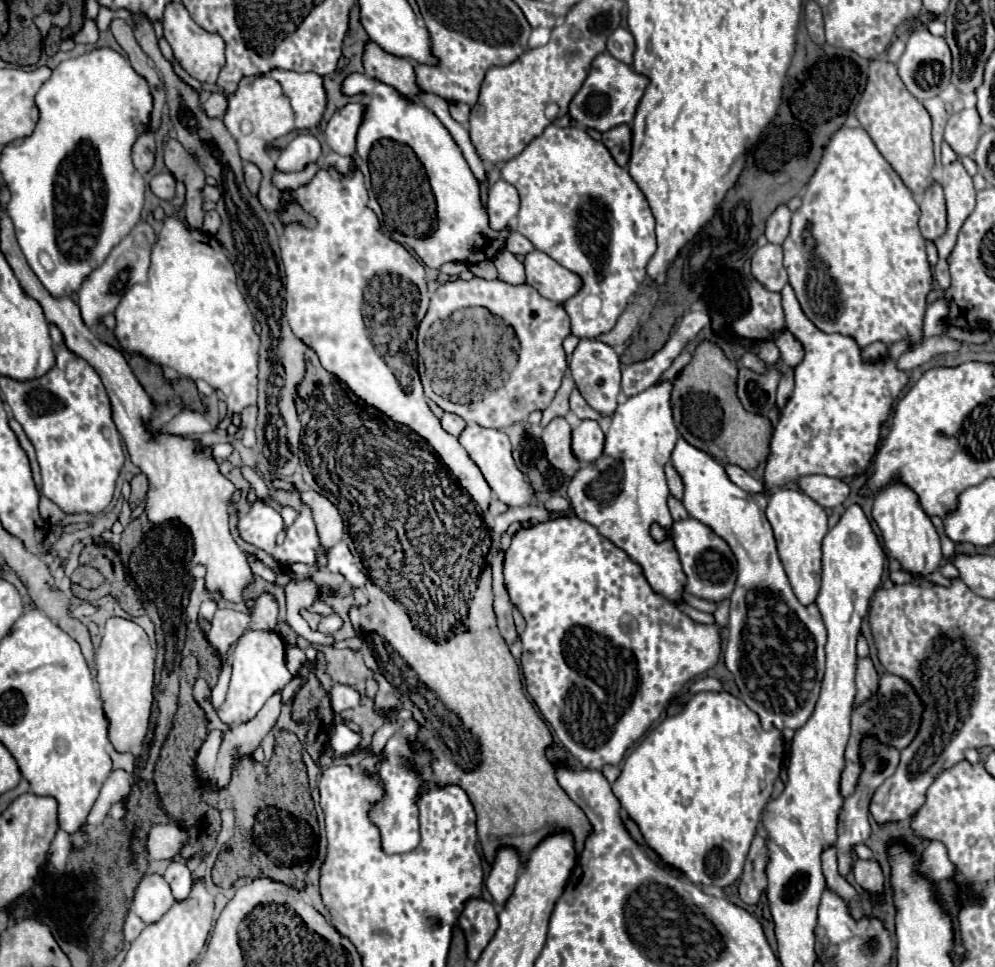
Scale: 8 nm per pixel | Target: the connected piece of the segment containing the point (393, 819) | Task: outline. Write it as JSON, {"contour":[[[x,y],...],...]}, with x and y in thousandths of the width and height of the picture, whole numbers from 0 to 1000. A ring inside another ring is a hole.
{"contour":[[[409,745],[405,749],[405,753],[395,759],[391,763],[391,767],[387,769],[387,778],[389,778],[389,786],[383,788],[379,792],[379,802],[383,802],[385,811],[387,811],[387,819],[389,825],[381,831],[377,831],[377,836],[373,838],[373,848],[377,852],[381,852],[383,856],[383,865],[385,865],[385,879],[389,883],[399,883],[399,881],[411,881],[421,873],[421,846],[419,846],[419,836],[417,836],[417,827],[419,827],[419,819],[423,813],[423,807],[419,807],[419,802],[411,796],[411,792],[405,792],[405,786],[421,786],[411,778],[411,767],[417,767],[417,759],[419,759],[421,749],[417,749],[417,745]]]}

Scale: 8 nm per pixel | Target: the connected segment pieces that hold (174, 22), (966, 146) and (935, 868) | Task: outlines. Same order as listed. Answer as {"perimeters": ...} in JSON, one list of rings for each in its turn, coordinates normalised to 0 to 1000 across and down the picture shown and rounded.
{"perimeters":[[[[172,2],[166,8],[164,17],[164,31],[166,31],[166,41],[174,50],[176,62],[200,85],[214,87],[218,85],[220,74],[226,68],[226,43],[218,33],[208,33],[202,29],[190,14],[190,10],[182,2]]],[[[966,114],[958,118],[950,132],[950,147],[962,161],[976,161],[984,147],[984,118],[982,114]]],[[[938,869],[930,877],[930,898],[934,898],[934,902],[940,910],[954,910],[962,902],[960,893],[954,889],[950,873],[942,871],[942,869]]]]}

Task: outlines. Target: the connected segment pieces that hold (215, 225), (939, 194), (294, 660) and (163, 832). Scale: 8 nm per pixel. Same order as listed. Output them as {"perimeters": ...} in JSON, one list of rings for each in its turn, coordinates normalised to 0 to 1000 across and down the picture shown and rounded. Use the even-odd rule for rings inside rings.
{"perimeters":[[[[210,217],[208,221],[206,221],[206,228],[204,228],[204,234],[202,234],[202,238],[206,240],[206,242],[218,242],[218,238],[220,238],[220,234],[222,234],[222,225],[220,225],[220,221],[216,219],[216,217]]],[[[940,188],[930,196],[924,215],[926,215],[926,223],[924,223],[926,242],[932,248],[944,246],[952,236],[952,223],[950,223],[952,219],[950,219],[950,205],[946,190]]],[[[292,668],[292,670],[288,670],[288,693],[292,695],[292,697],[301,697],[301,693],[303,693],[303,689],[307,687],[307,674],[305,672],[301,672],[298,668]]],[[[156,852],[148,865],[148,881],[156,889],[172,889],[186,869],[188,862],[178,852]]]]}

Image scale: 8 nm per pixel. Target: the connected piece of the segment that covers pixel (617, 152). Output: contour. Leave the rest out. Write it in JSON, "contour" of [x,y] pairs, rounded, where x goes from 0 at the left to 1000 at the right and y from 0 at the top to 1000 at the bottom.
{"contour":[[[632,128],[618,130],[610,137],[606,137],[604,145],[610,151],[610,155],[614,157],[614,161],[618,163],[618,168],[622,172],[630,172],[630,165],[634,159],[634,130]]]}

